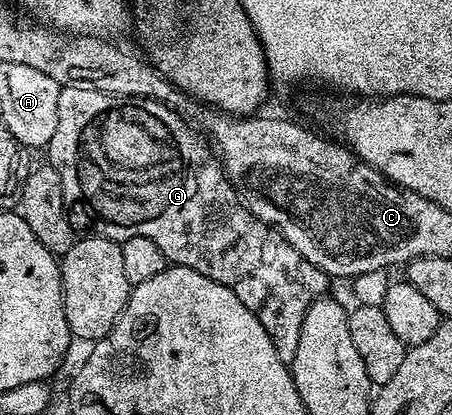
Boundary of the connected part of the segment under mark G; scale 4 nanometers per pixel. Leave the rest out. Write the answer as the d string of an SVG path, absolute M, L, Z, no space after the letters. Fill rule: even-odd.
M63 85L57 97L57 129L46 145L45 154L61 177L67 216L73 225L83 226L87 230L84 232L94 232L103 239L122 241L129 237L149 237L149 241L165 253L168 264L193 269L225 285L225 289L233 289L241 305L265 325L265 333L269 333L269 341L273 341L277 357L288 365L293 361L297 337L301 337L301 321L305 321L307 310L328 294L329 277L321 269L289 271L281 269L281 263L261 265L249 259L249 243L255 245L255 253L261 253L263 245L277 247L283 257L287 255L295 263L297 249L265 223L253 227L255 233L249 233L249 223L255 223L258 217L249 213L240 201L223 172L223 164L211 150L208 140L192 124L156 99L110 95L86 85Z

